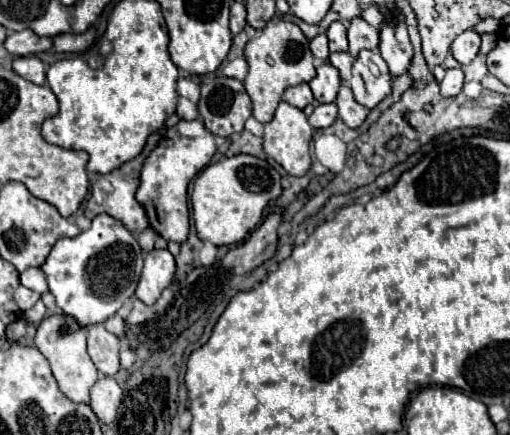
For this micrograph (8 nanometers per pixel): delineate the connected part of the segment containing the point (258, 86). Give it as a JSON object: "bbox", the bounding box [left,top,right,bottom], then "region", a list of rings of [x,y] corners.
{"bbox":[243,19,317,123],"region":[[[271,19],[269,25],[259,33],[259,37],[251,39],[245,45],[245,59],[249,71],[243,85],[253,101],[253,117],[261,123],[269,123],[273,119],[273,113],[287,87],[309,83],[317,75],[315,57],[309,49],[309,39],[295,23],[283,19]]]}

